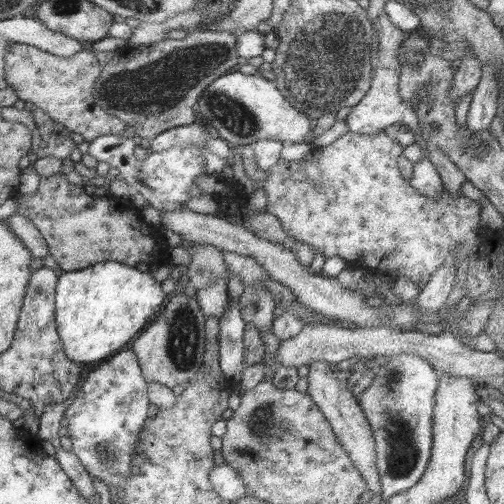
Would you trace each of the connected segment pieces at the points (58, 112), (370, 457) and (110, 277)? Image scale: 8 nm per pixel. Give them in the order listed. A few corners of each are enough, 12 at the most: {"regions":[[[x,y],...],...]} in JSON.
{"regions":[[[10,43],[5,81],[86,141],[134,135],[96,100],[94,52]],[[310,363],[307,393],[372,494],[381,494],[372,427],[351,372]],[[64,272],[56,320],[78,364],[114,357],[160,312],[152,273]]]}

